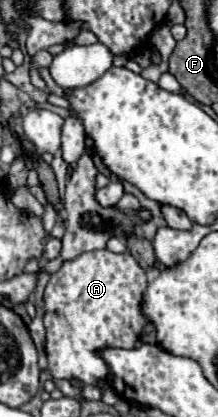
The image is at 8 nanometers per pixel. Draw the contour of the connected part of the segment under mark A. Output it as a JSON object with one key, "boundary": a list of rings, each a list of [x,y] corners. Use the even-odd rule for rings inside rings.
{"boundary":[[[107,248],[83,252],[51,274],[43,294],[45,354],[53,378],[95,384],[109,374],[101,350],[133,348],[145,326],[141,300],[147,288],[145,270],[129,252],[113,254]]]}

